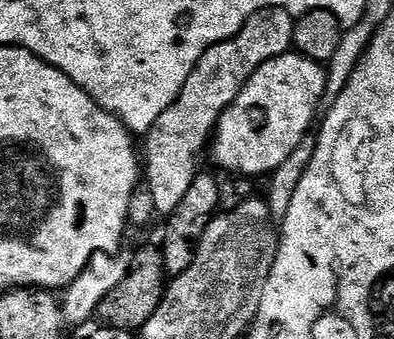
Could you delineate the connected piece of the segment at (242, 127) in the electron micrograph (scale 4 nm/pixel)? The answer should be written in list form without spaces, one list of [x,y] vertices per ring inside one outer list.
[[[288,53],[281,57],[273,57],[249,77],[249,81],[237,93],[233,105],[225,109],[215,127],[213,136],[213,151],[215,159],[224,167],[224,172],[238,173],[248,177],[270,176],[272,172],[282,165],[287,157],[297,149],[303,138],[312,130],[311,122],[316,122],[319,115],[318,105],[326,89],[326,74],[324,64],[315,63],[312,59],[298,53]]]

